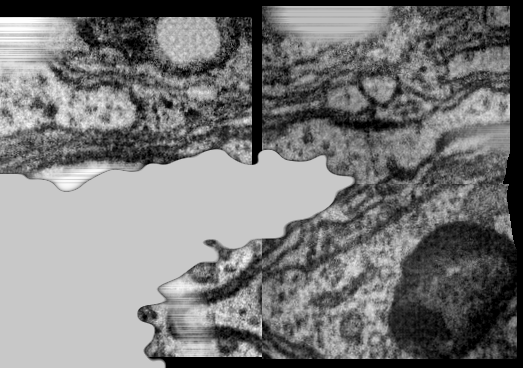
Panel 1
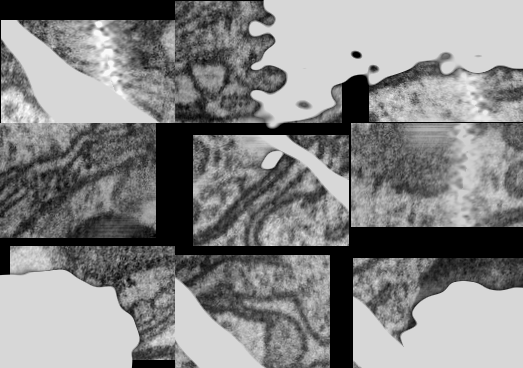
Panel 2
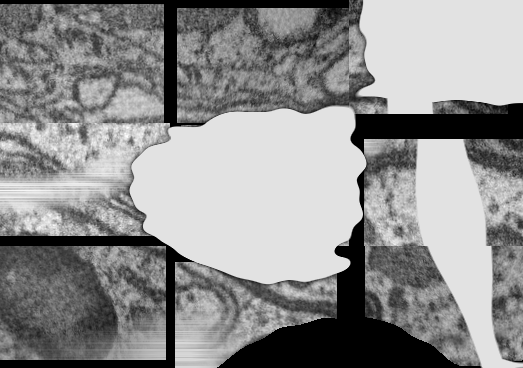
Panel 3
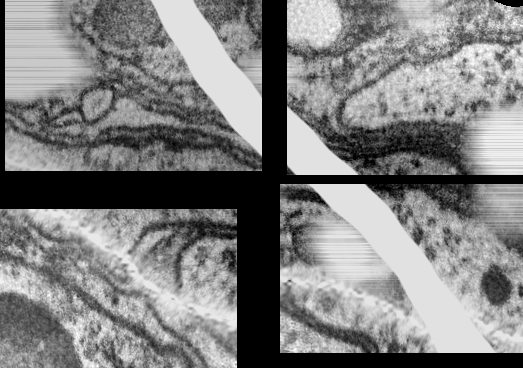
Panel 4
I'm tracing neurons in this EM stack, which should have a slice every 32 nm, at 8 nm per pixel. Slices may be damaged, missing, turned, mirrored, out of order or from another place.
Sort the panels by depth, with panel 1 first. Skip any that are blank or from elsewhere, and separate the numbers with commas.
1, 2, 3, 4

